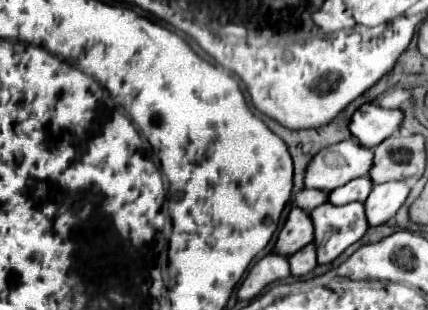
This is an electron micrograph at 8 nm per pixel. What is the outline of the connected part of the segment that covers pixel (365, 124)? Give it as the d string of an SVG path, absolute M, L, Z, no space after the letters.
M374 102L362 104L350 122L350 132L360 140L364 148L374 148L388 136L400 130L404 120L402 110L388 110Z

